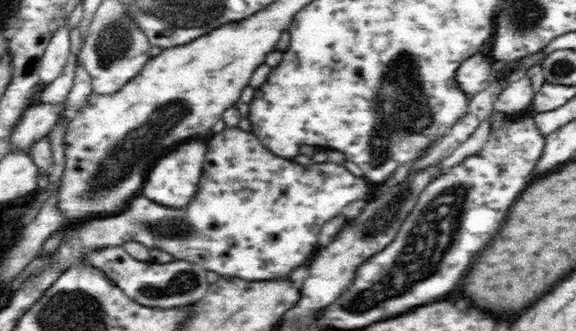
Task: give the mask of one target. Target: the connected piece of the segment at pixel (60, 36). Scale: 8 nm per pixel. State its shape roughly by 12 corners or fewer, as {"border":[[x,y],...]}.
{"border":[[69,24],[54,33],[39,68],[40,86],[60,77],[69,59]]}

